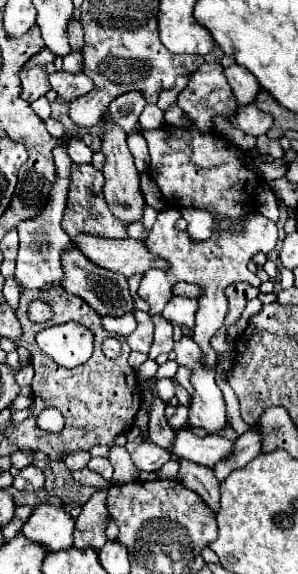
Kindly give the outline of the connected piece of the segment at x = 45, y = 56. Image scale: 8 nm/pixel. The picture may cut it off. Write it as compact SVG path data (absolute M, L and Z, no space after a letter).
M42 48L23 66L21 69L21 88L23 88L21 98L33 102L51 90L45 67L48 63L53 63L55 58L56 56L48 48Z

